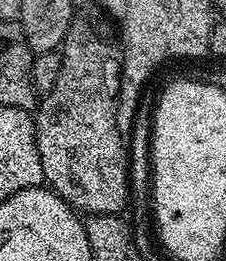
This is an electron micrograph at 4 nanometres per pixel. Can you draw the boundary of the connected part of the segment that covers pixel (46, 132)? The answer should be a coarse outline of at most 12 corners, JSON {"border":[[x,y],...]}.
{"border":[[81,20],[35,114],[48,189],[89,216],[131,199],[122,59]]}

